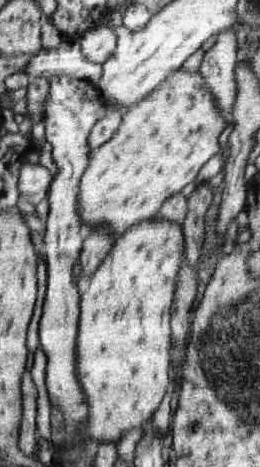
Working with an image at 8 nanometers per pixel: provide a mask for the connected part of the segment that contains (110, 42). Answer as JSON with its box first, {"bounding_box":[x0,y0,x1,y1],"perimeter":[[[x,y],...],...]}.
{"bounding_box":[78,26,116,65],"perimeter":[[[95,26],[78,39],[78,51],[91,63],[103,65],[116,48],[116,33],[108,27]]]}

